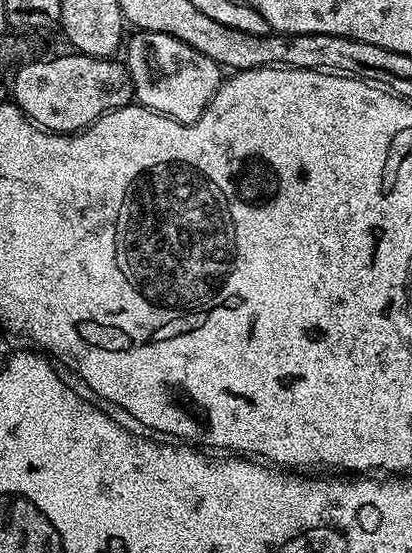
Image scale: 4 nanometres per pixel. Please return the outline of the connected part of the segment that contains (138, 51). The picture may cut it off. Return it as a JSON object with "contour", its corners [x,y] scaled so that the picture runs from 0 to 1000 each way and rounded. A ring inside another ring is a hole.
{"contour":[[[354,54],[325,60],[325,69],[311,71],[308,87],[313,80],[313,92],[299,98],[299,110],[313,123],[313,141],[323,146],[323,168],[330,183],[340,190],[352,192],[362,199],[374,199],[379,206],[393,206],[408,213],[420,213],[430,221],[471,221],[483,217],[483,210],[502,195],[502,188],[522,174],[522,166],[534,159],[541,146],[539,121],[527,118],[522,108],[512,108],[502,101],[493,101],[493,94],[473,94],[473,87],[464,87],[464,80],[444,80],[444,72],[425,72],[425,65],[405,65],[403,61],[379,61],[376,58],[357,58]]]}

